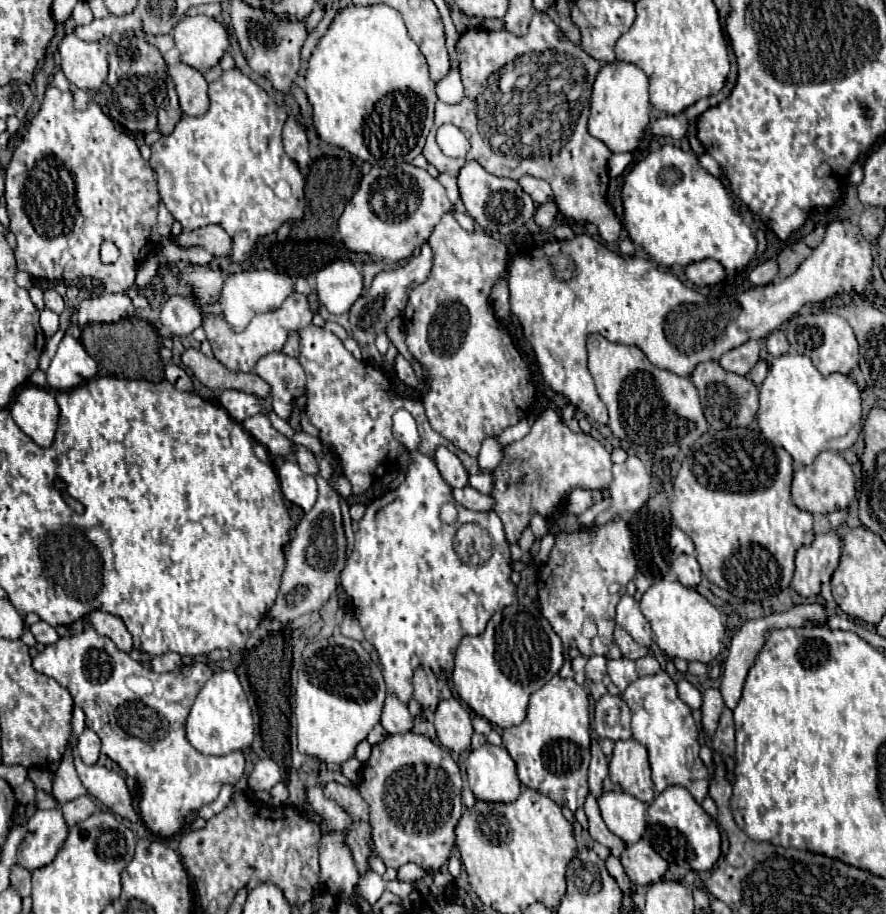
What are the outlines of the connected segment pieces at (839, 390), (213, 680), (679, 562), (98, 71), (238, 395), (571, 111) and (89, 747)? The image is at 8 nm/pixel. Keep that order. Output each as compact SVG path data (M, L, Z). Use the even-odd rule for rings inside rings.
M786 353L772 359L772 363L768 365L768 375L760 387L760 409L758 409L756 419L758 419L762 435L770 443L784 447L792 455L794 463L810 465L822 451L844 451L856 443L862 431L860 389L848 375L832 373L824 377L812 365L810 357L798 355L798 353Z
M234 671L214 673L200 689L186 721L186 737L190 745L204 755L226 755L238 749L246 749L252 743L254 737L252 711L246 693L240 685L240 679Z
M680 555L672 563L672 571L684 587L696 587L700 583L700 565L694 555Z
M68 33L60 43L62 73L66 79L86 91L98 91L108 75L108 51L104 43L90 43L76 33Z
M234 389L222 391L220 403L228 411L228 415L238 423L242 423L244 419L248 419L252 415L262 413L262 405L260 405L258 397L242 393L242 391L234 391Z
M540 11L534 13L528 35L524 37L516 37L510 31L464 31L456 43L456 51L460 59L464 99L456 105L436 103L434 127L422 151L428 163L440 173L458 175L462 159L446 157L436 145L436 129L444 123L452 123L468 137L472 145L466 161L476 159L496 177L520 179L522 175L532 175L548 181L564 217L590 221L598 227L602 241L618 241L622 225L606 205L606 185L610 179L608 159L612 157L612 151L602 141L594 139L586 129L590 109L588 99L600 69L598 63L590 59L580 45L574 45L548 17L548 13ZM502 77L520 77L512 89L520 91L516 101L508 101L508 91L502 93ZM488 79L498 79L498 87L488 89ZM558 137L564 137L566 141L552 149L552 143Z
M86 727L82 731L82 735L78 737L76 747L78 747L78 753L80 753L80 757L86 765L94 765L98 761L98 757L100 757L100 739L92 729Z

